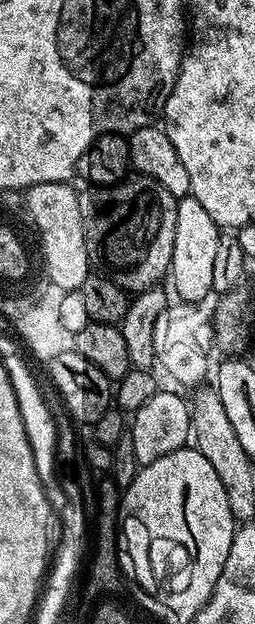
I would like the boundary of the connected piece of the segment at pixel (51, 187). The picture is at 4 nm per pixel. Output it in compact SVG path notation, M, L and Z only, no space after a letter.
M42 182L23 193L24 204L28 207L28 216L33 220L35 231L41 232L44 238L44 252L47 252L48 270L57 284L63 284L69 292L81 289L84 280L90 275L90 261L84 231L82 230L82 210L80 209L80 192L72 189L71 183Z

